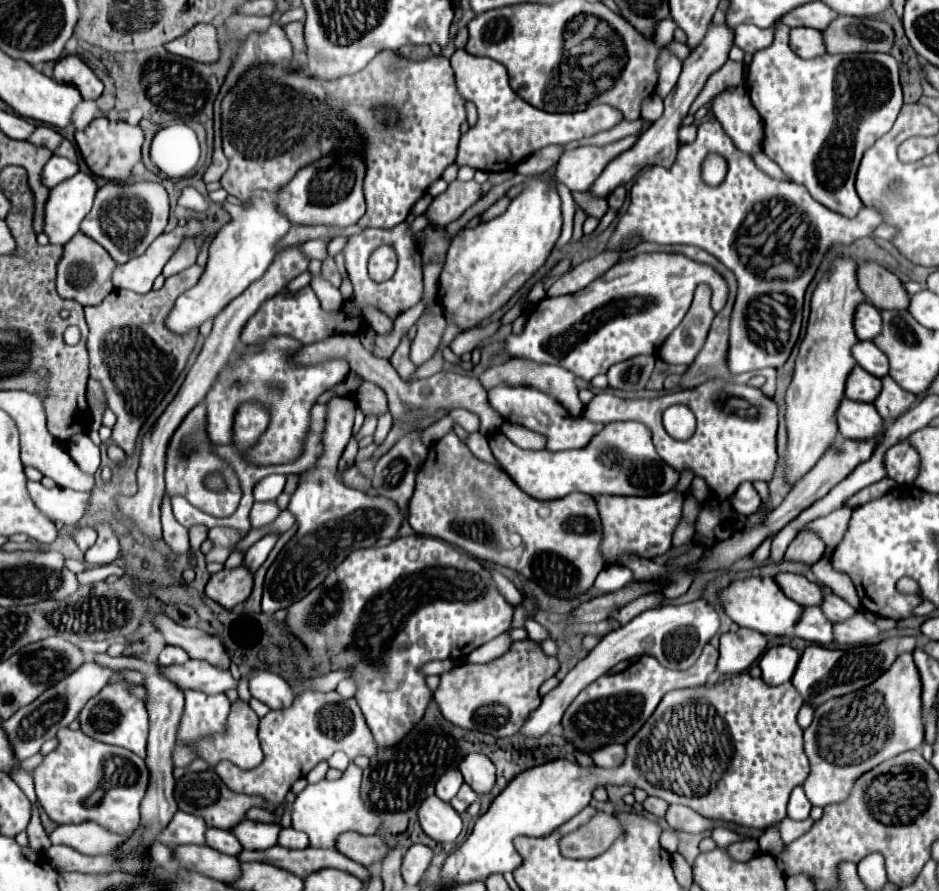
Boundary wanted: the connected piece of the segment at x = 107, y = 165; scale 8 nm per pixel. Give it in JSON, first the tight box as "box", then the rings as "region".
{"box":[75,116,143,182],"region":[[[101,116],[101,118],[95,118],[85,130],[77,130],[75,142],[93,174],[115,182],[125,182],[131,176],[133,166],[141,160],[143,130],[139,126],[131,126],[121,120],[109,120]]]}

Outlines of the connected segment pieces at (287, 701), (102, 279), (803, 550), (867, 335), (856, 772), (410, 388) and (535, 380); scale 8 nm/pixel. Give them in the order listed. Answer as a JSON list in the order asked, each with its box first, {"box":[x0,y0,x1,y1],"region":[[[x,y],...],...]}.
[{"box":[249,672,293,710],"region":[[[255,672],[249,682],[251,696],[267,704],[271,710],[281,710],[293,704],[293,690],[291,686],[273,672]]]},{"box":[57,232,117,306],"region":[[[79,232],[75,238],[71,238],[71,242],[63,246],[63,256],[57,264],[57,292],[63,298],[77,300],[83,306],[95,306],[113,290],[111,272],[115,266],[117,264],[111,260],[103,246],[99,246],[87,234]]]},{"box":[785,530,823,564],"region":[[[801,530],[797,534],[797,538],[789,544],[785,558],[793,560],[793,562],[805,562],[805,564],[815,564],[821,556],[823,556],[823,540],[811,532],[811,530]]]},{"box":[855,302,881,340],"region":[[[861,302],[859,310],[855,310],[855,334],[859,334],[859,340],[873,340],[879,332],[881,332],[879,310],[869,302]]]},{"box":[803,652,923,808],"region":[[[905,652],[871,686],[831,698],[815,708],[815,718],[805,730],[805,754],[811,766],[811,772],[803,782],[805,796],[811,804],[821,808],[833,802],[843,802],[853,788],[851,780],[901,752],[919,748],[923,738],[919,670],[913,656]]]},{"box":[299,334,503,436],"region":[[[353,334],[333,336],[333,338],[327,338],[323,342],[304,345],[303,350],[299,350],[299,362],[303,362],[303,366],[307,366],[307,362],[323,362],[323,358],[347,358],[353,372],[357,372],[363,380],[377,384],[387,394],[389,412],[395,420],[415,422],[421,416],[435,414],[439,408],[447,408],[447,410],[467,408],[467,410],[471,410],[479,416],[479,431],[485,436],[499,430],[501,424],[503,424],[501,414],[495,412],[491,408],[489,400],[487,400],[487,390],[483,386],[479,386],[479,380],[473,378],[473,376],[461,376],[461,374],[455,374],[455,372],[437,372],[429,378],[407,384],[399,378],[399,374],[395,372],[395,368],[391,366],[389,360],[375,358],[371,352],[367,352],[363,348],[363,344],[359,342],[359,336],[353,336]]]},{"box":[479,358,583,416],"region":[[[515,358],[505,364],[487,368],[479,376],[479,380],[519,380],[519,384],[523,386],[535,386],[537,390],[551,394],[551,398],[555,398],[573,416],[579,416],[583,412],[583,404],[577,396],[579,390],[575,386],[575,376],[561,366]]]}]

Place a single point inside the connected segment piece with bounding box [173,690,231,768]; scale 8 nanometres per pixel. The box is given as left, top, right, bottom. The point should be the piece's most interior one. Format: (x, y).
(205, 714)

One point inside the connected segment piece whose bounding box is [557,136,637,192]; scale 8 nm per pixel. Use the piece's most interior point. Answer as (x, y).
(577, 169)

